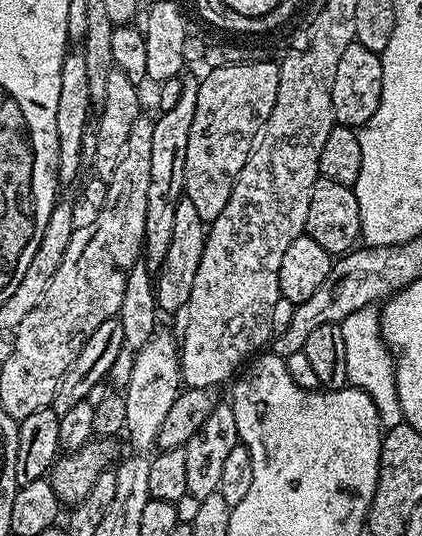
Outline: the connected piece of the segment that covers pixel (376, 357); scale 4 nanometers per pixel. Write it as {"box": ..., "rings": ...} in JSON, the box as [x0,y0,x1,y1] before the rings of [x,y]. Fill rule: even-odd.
{"box":[338,305,404,427],"rings":[[[375,305],[358,308],[351,316],[346,316],[338,324],[342,328],[342,340],[346,347],[346,376],[348,385],[366,392],[374,406],[378,408],[381,427],[396,426],[404,421],[402,404],[398,402],[398,384],[396,383],[396,359],[380,331],[380,310]]]}

